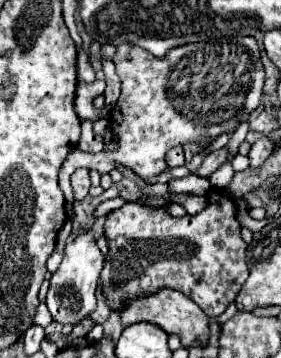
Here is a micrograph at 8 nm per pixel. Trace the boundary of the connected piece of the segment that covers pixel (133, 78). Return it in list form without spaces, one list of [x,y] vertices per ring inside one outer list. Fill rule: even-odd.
[[[230,36],[230,38],[216,38],[196,44],[176,46],[166,52],[164,58],[156,58],[148,54],[140,46],[120,44],[112,58],[116,66],[116,74],[120,78],[120,98],[116,102],[116,116],[110,116],[110,130],[118,138],[116,152],[99,152],[90,154],[74,148],[68,154],[61,166],[58,182],[68,203],[73,204],[75,199],[70,183],[71,175],[79,168],[94,168],[98,172],[110,172],[116,164],[130,168],[140,178],[152,178],[166,170],[164,156],[170,148],[180,146],[184,142],[204,142],[206,146],[210,140],[218,138],[224,132],[234,132],[236,126],[248,118],[248,114],[258,108],[262,98],[264,86],[264,70],[260,64],[260,50],[254,38],[250,36]],[[212,112],[218,114],[218,120],[212,118]]]

